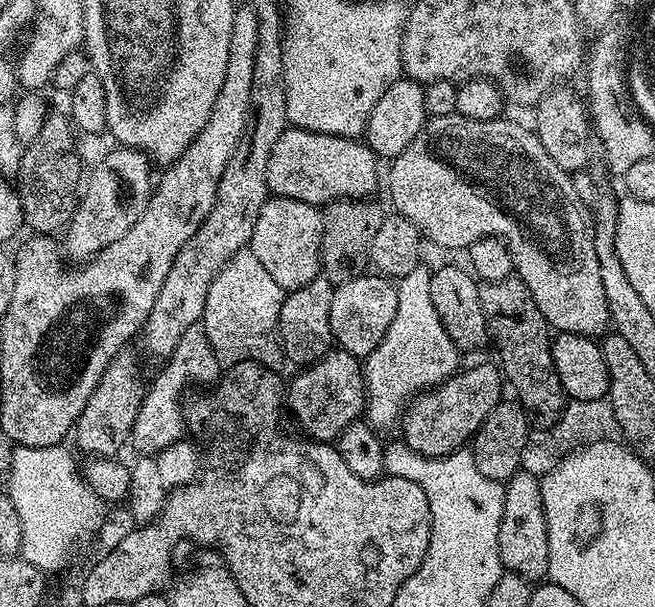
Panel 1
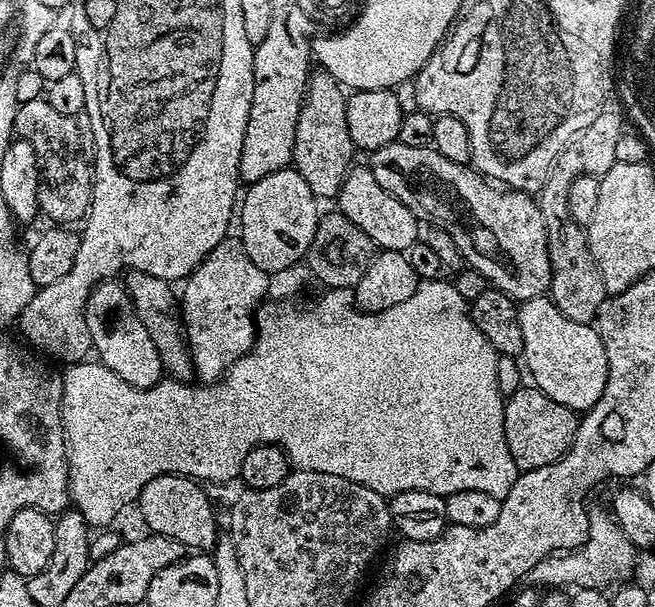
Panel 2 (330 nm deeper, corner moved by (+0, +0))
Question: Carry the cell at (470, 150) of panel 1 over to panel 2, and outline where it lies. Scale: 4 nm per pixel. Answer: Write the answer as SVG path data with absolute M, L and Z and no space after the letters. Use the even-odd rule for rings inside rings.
M402 143L387 144L374 150L366 160L366 166L374 178L382 185L382 190L390 190L417 220L433 228L446 230L454 238L454 246L464 255L467 267L478 270L489 285L505 292L517 302L523 302L535 296L545 295L552 286L552 262L548 248L546 218L542 218L537 197L519 192L516 188L505 188L484 176L467 164L452 162L434 147L406 146Z

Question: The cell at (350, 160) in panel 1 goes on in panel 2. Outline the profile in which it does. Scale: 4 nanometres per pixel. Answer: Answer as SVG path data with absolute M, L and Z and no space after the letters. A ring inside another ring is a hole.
M353 166L348 169L348 177L340 187L338 203L338 211L350 218L354 226L361 228L375 242L377 249L407 253L420 240L421 221L417 220L416 215L403 202L394 198L390 190L382 190L382 185L367 166Z

